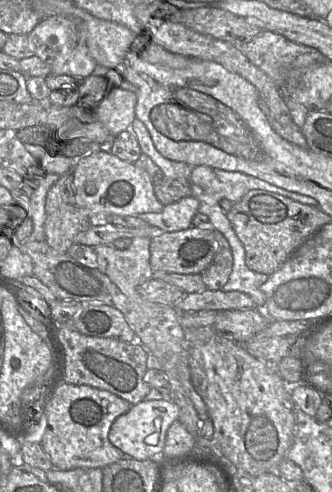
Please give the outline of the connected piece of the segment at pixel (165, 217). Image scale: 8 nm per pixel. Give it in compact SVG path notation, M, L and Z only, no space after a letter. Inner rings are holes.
M197 192L179 201L165 205L161 212L137 215L148 225L156 226L167 232L185 230L192 226L192 220L199 212L200 200Z

